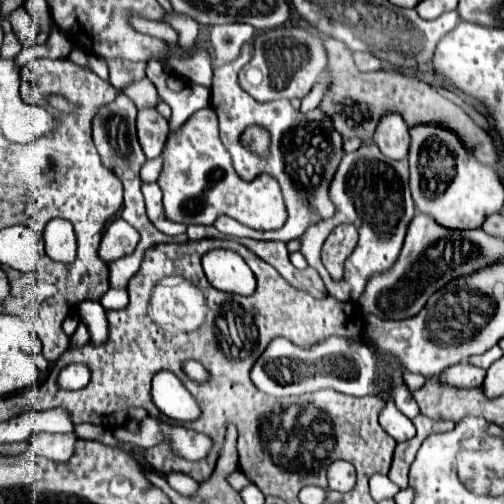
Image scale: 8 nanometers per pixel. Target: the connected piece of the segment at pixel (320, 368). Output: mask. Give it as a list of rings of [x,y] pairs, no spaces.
[[[331,336],[325,342],[313,346],[311,350],[303,350],[293,346],[285,338],[275,338],[267,346],[263,356],[259,356],[259,360],[255,362],[251,374],[253,374],[253,384],[261,392],[269,396],[279,396],[279,398],[301,396],[321,388],[333,388],[349,396],[379,396],[385,400],[385,410],[379,416],[379,424],[385,428],[385,432],[393,436],[397,442],[405,442],[415,436],[413,422],[395,408],[395,402],[391,396],[393,384],[389,376],[377,366],[375,354],[365,344],[351,344],[347,340]]]

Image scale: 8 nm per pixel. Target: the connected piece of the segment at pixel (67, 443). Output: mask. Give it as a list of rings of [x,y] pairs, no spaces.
[[[39,434],[39,436],[31,436],[29,444],[31,450],[43,458],[49,458],[53,462],[67,462],[71,460],[73,452],[75,452],[75,442],[77,436],[75,434]]]

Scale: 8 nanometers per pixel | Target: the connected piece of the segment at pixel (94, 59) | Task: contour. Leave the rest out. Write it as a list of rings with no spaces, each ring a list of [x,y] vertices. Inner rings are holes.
[[[89,54],[87,60],[89,60],[89,70],[95,72],[99,78],[107,80],[107,64],[105,64],[105,60],[99,58],[99,56],[95,56],[95,54]]]

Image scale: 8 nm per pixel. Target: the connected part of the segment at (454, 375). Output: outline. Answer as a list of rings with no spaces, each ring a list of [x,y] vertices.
[[[469,362],[463,364],[455,364],[451,368],[447,368],[441,376],[443,382],[459,386],[459,388],[473,388],[473,386],[481,386],[485,380],[485,370],[471,366]]]

